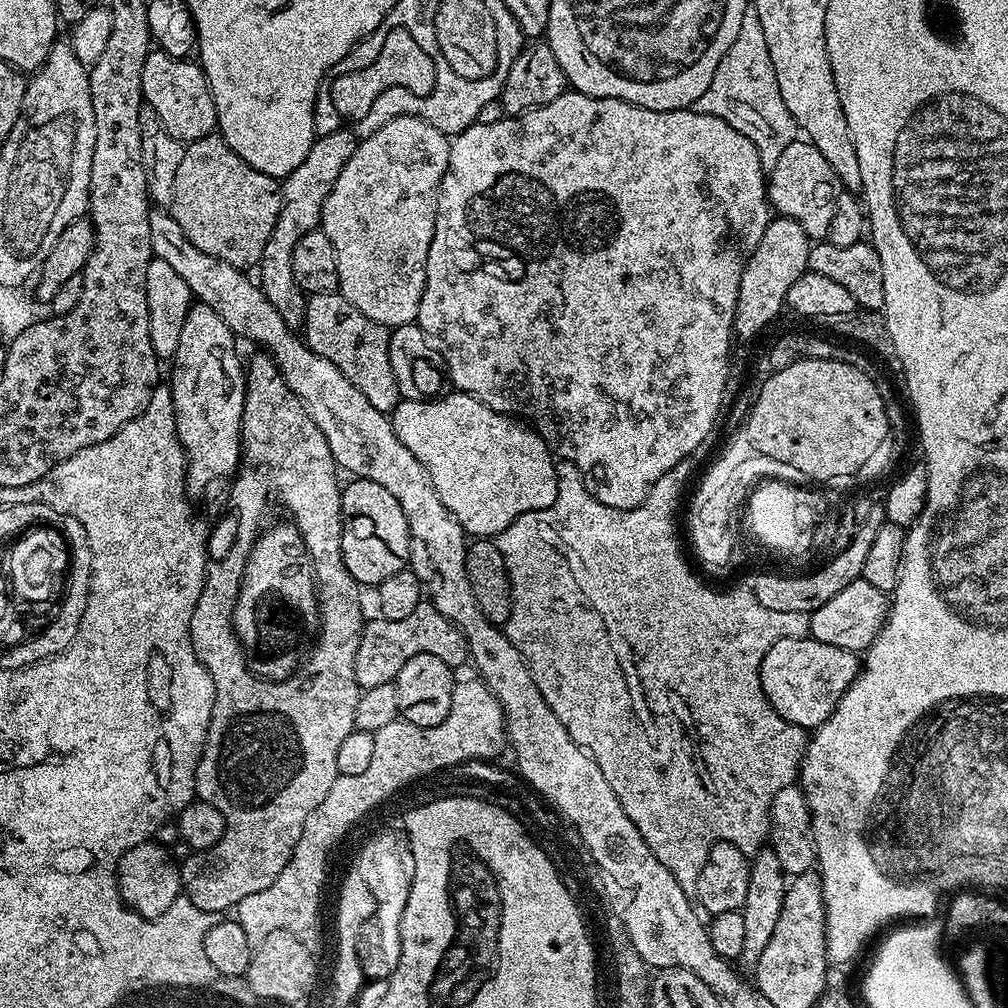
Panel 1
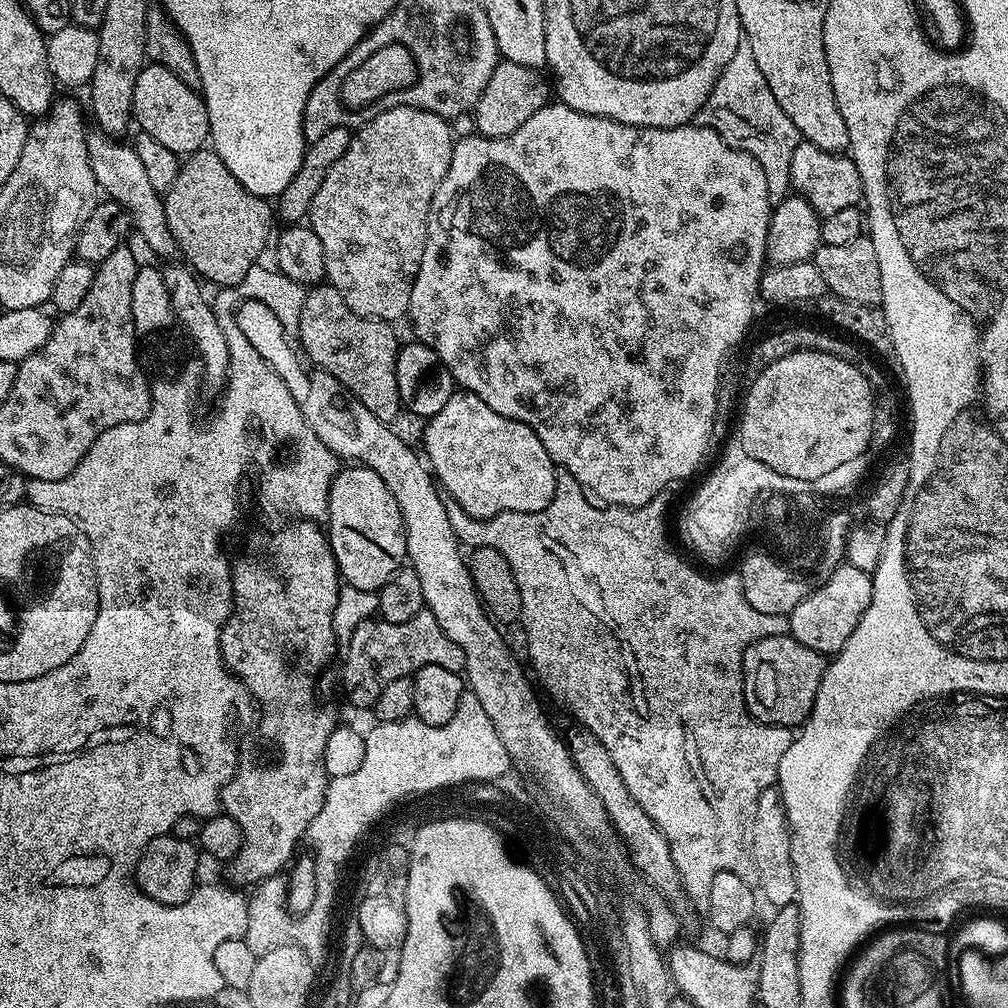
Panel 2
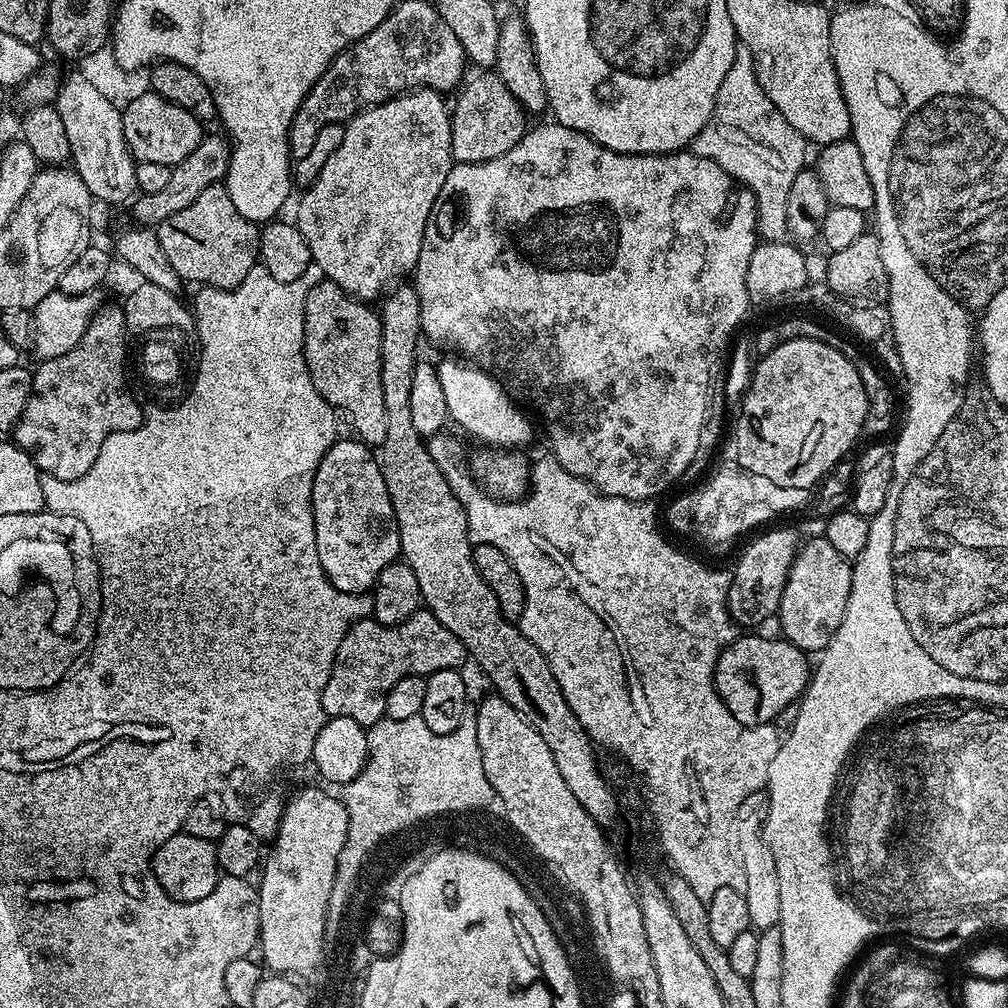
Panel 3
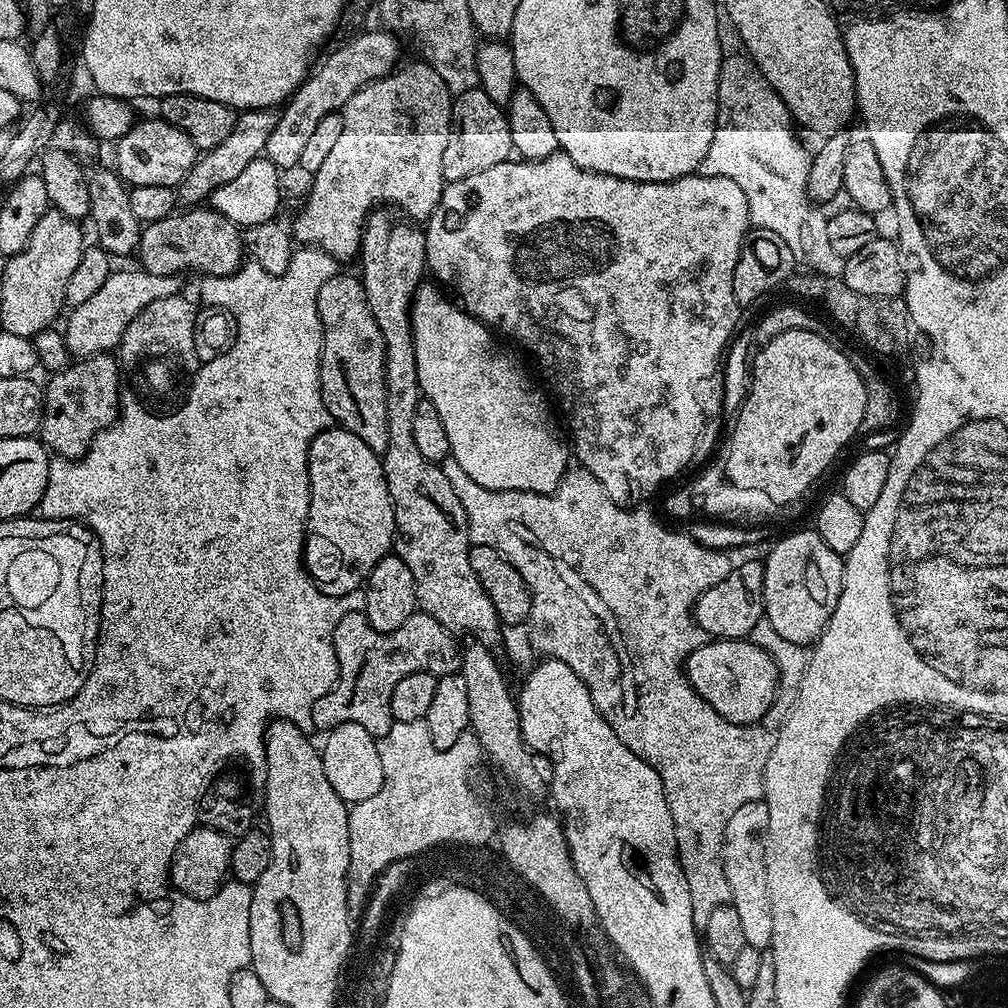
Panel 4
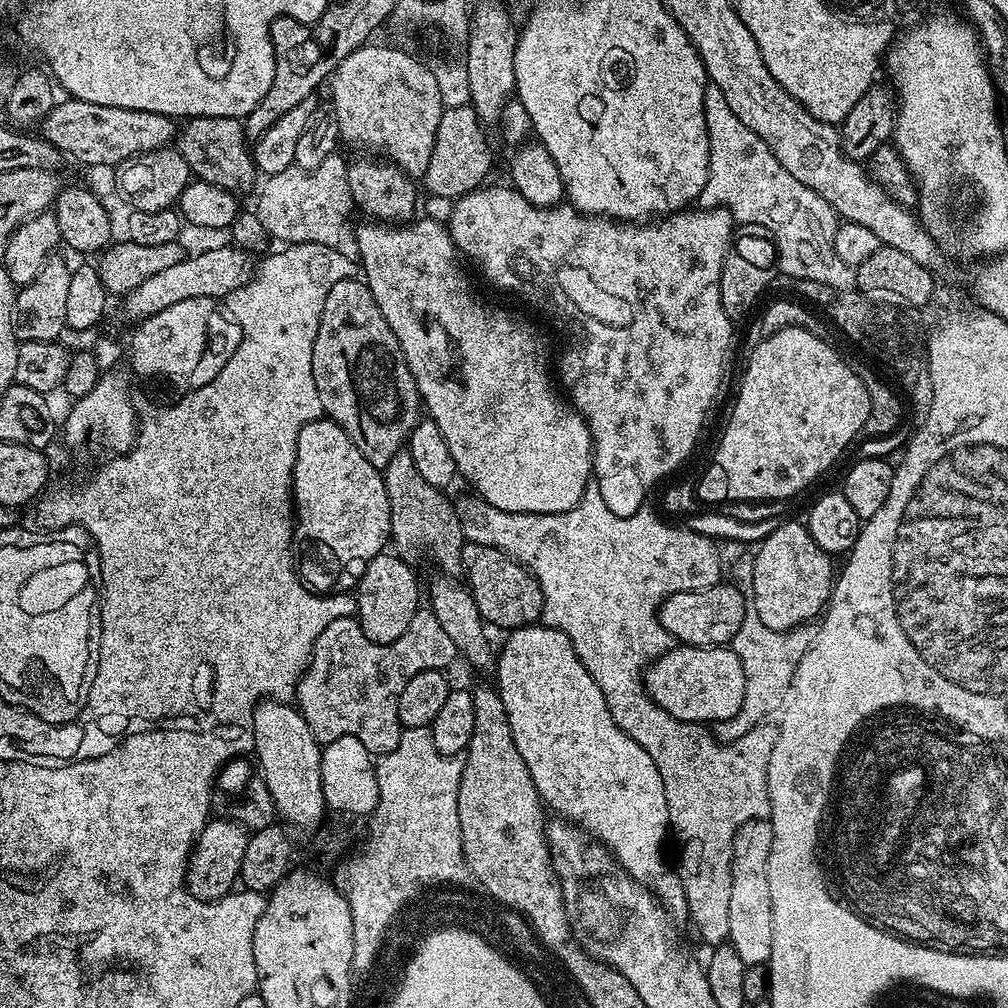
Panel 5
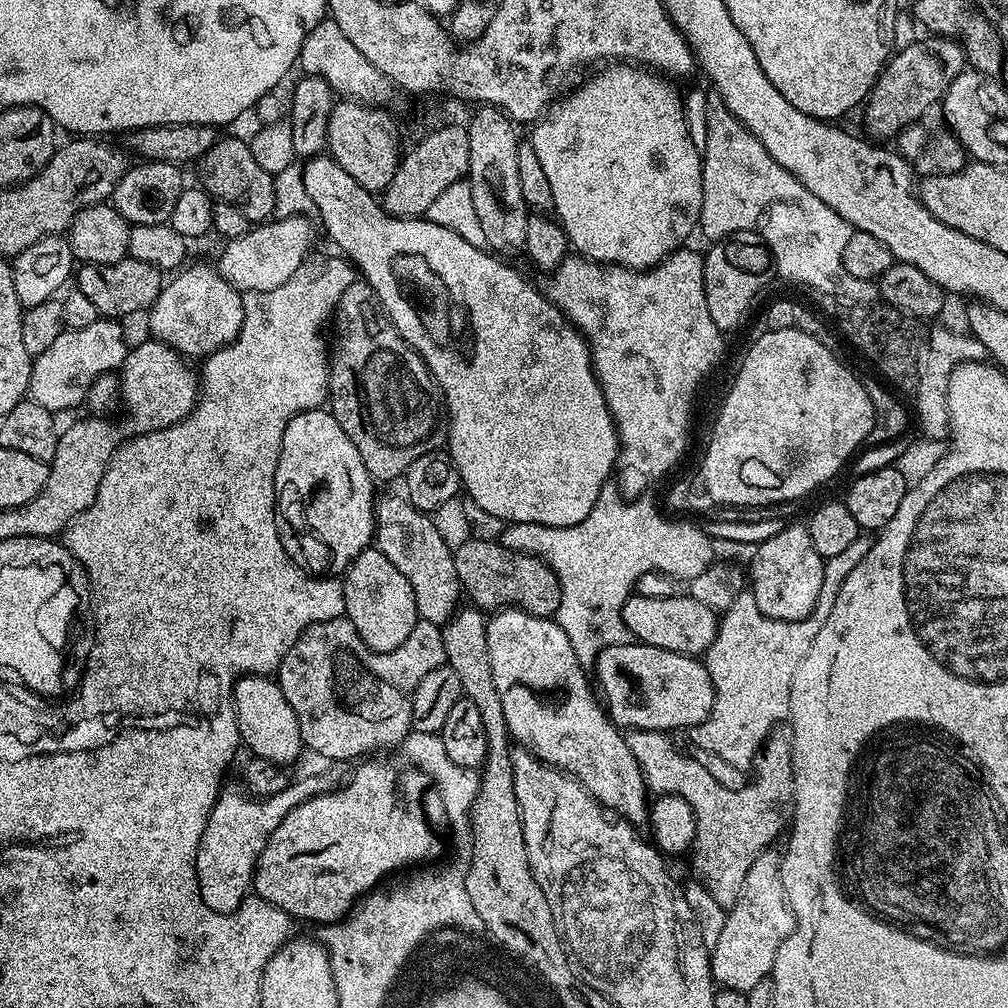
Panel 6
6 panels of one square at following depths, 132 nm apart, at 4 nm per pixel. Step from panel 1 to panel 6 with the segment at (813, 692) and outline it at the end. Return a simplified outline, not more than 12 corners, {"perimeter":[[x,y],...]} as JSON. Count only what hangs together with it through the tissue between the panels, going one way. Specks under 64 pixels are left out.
{"perimeter":[[639,642],[603,648],[594,684],[621,730],[705,720],[703,659]]}

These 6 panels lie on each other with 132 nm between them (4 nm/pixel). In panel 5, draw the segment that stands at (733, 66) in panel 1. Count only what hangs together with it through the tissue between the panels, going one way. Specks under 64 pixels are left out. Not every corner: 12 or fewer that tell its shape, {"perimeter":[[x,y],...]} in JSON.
{"perimeter":[[704,92],[699,207],[776,244],[781,273],[853,289],[836,211]]}

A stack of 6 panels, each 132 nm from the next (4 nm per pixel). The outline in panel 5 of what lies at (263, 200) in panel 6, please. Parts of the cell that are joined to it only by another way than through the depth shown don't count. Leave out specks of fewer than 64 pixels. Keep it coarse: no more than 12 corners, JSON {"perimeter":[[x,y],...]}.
{"perimeter":[[183,121],[174,147],[199,183],[229,194],[258,180],[243,123]]}

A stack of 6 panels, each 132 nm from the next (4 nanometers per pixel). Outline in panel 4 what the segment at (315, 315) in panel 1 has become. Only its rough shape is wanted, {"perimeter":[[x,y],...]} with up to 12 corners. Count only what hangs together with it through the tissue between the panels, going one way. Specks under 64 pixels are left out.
{"perimeter":[[361,277],[318,290],[320,393],[382,454],[384,339]]}

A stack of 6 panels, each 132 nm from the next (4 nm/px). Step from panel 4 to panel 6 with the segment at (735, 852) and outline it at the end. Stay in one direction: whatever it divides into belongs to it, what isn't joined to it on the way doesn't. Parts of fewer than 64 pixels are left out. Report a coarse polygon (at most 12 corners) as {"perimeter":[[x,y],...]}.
{"perimeter":[[779,851],[754,858],[711,945],[712,978],[747,994],[796,928]]}

